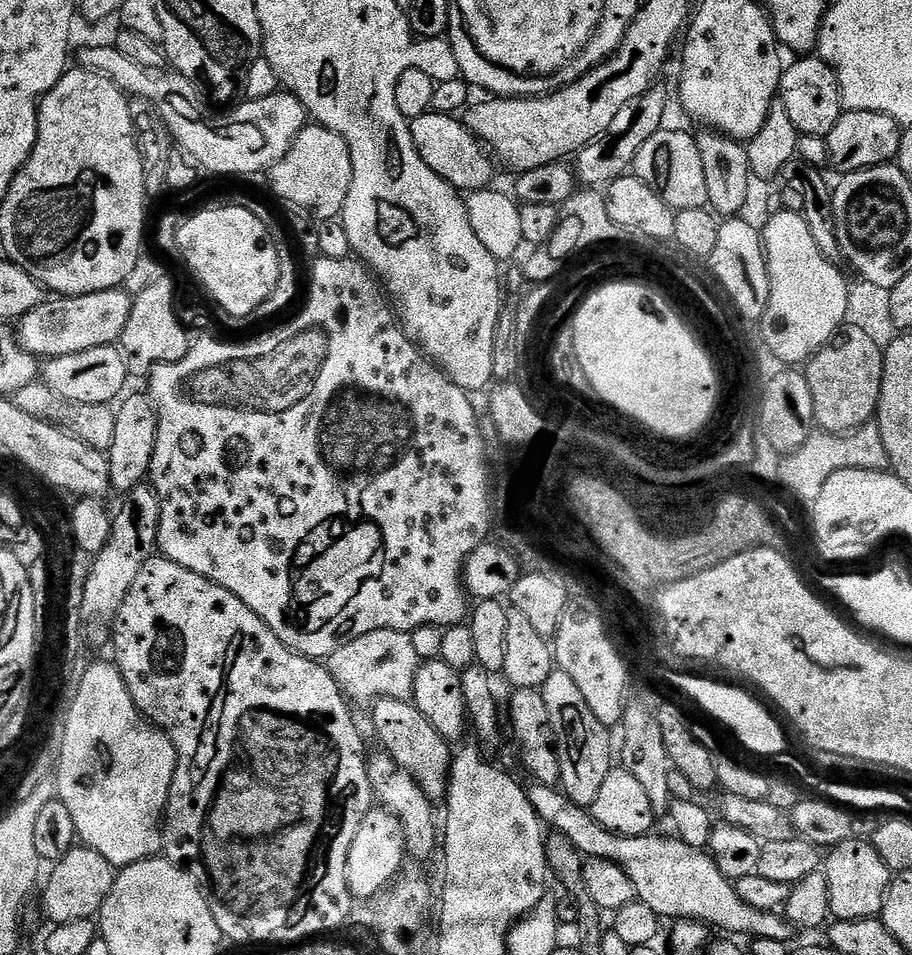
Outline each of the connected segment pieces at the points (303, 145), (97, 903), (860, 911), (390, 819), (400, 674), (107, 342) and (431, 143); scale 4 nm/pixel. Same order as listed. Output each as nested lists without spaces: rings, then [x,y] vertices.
[[[315,122],[309,123],[298,134],[298,138],[290,146],[290,150],[285,154],[281,160],[273,164],[270,169],[270,175],[272,175],[272,192],[280,200],[285,200],[288,204],[293,204],[296,208],[309,208],[314,215],[317,216],[317,221],[323,222],[326,220],[337,219],[344,211],[344,203],[346,202],[346,194],[350,194],[350,182],[352,181],[352,163],[350,162],[350,146],[346,146],[346,142],[338,134],[334,134],[334,130],[324,128],[321,124]]]
[[[73,846],[60,860],[55,861],[48,885],[44,888],[44,912],[52,924],[65,924],[93,919],[99,913],[116,881],[117,869],[102,854],[92,848]]]
[[[853,838],[835,845],[827,853],[822,871],[830,890],[830,913],[836,920],[870,920],[884,911],[884,900],[894,873],[878,858],[878,850],[867,839]]]
[[[383,806],[373,807],[366,818],[362,818],[362,826],[358,826],[358,834],[354,834],[354,842],[350,846],[346,866],[348,889],[357,901],[371,901],[397,879],[396,871],[403,866],[404,860],[406,861],[406,849],[402,822],[395,812],[389,812]]]
[[[370,630],[362,638],[346,642],[327,657],[326,667],[349,701],[357,700],[365,706],[382,698],[411,700],[414,690],[414,678],[422,661],[414,651],[414,642],[407,632],[398,630]]]
[[[123,287],[81,296],[48,298],[20,317],[18,339],[21,346],[37,358],[55,358],[82,354],[82,350],[107,348],[122,338],[123,330],[130,321],[132,303],[133,297]]]
[[[429,110],[420,117],[412,118],[410,123],[414,146],[422,162],[426,162],[426,166],[430,166],[430,170],[434,170],[434,174],[438,174],[438,178],[445,180],[451,188],[471,194],[481,192],[493,183],[492,175],[495,174],[497,165],[486,151],[485,145],[480,143],[480,139],[470,131],[463,119]]]

